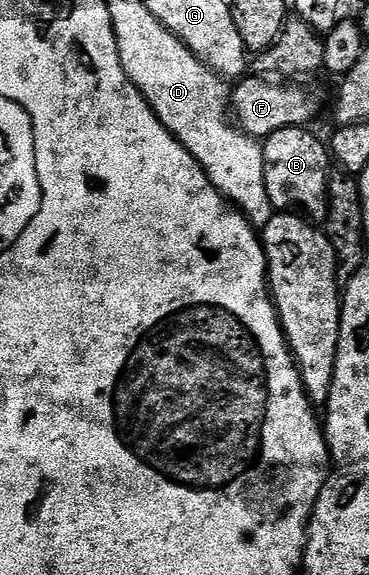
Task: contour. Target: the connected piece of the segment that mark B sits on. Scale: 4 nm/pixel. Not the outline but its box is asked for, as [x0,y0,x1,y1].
[263,125,330,218]

